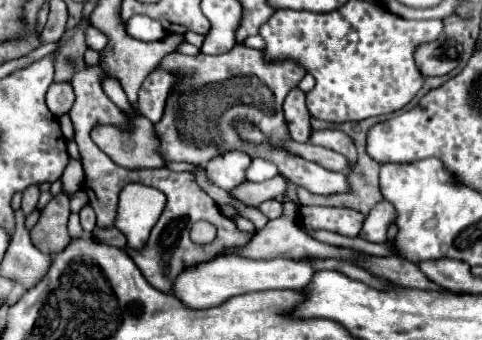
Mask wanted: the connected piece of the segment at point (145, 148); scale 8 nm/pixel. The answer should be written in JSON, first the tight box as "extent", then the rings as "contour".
{"extent":[92,117,164,167],"contour":[[[128,117],[128,129],[114,125],[96,125],[92,141],[118,165],[134,167],[164,167],[164,159],[156,155],[158,141],[152,123],[146,117]]]}

